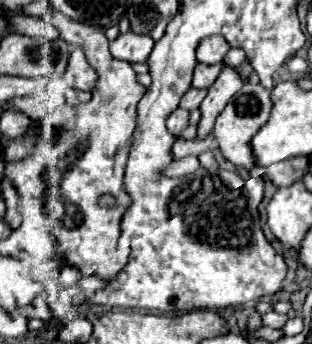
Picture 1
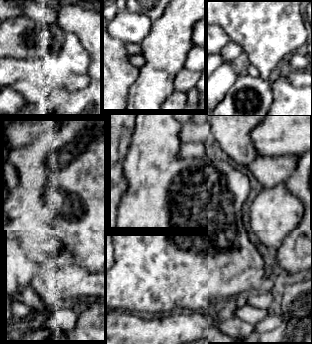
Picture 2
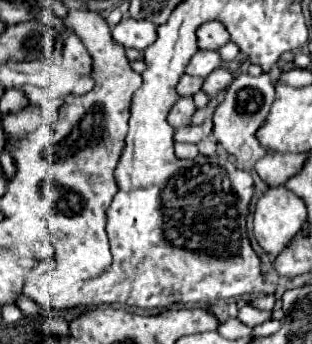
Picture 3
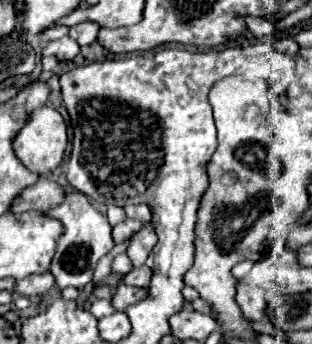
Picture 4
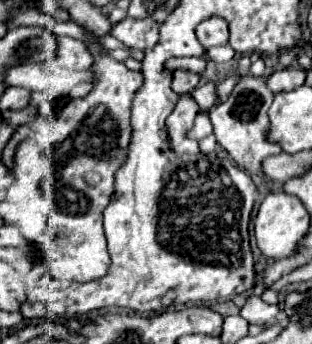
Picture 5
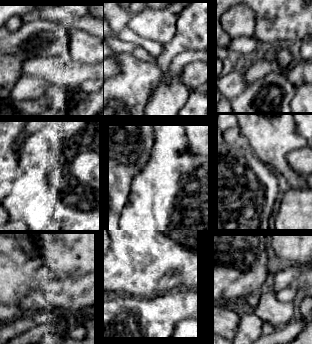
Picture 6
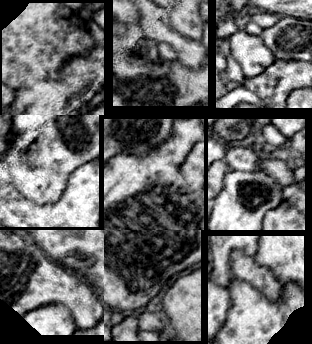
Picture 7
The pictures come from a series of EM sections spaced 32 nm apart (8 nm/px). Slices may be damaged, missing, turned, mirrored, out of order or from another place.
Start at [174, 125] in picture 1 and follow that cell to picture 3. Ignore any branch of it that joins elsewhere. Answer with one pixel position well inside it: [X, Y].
[185, 109]

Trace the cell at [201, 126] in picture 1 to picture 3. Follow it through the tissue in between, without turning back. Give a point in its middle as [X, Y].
[222, 79]

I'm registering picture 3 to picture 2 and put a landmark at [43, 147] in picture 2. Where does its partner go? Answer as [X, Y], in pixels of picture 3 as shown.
[40, 141]

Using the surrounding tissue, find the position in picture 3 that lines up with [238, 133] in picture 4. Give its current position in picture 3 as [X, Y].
[82, 223]

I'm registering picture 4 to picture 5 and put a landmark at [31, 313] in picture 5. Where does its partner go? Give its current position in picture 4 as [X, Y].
[286, 42]

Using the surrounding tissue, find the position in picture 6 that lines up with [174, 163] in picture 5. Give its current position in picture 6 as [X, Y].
[192, 165]

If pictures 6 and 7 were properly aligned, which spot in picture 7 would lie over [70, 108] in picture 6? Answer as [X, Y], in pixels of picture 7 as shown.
[135, 53]

